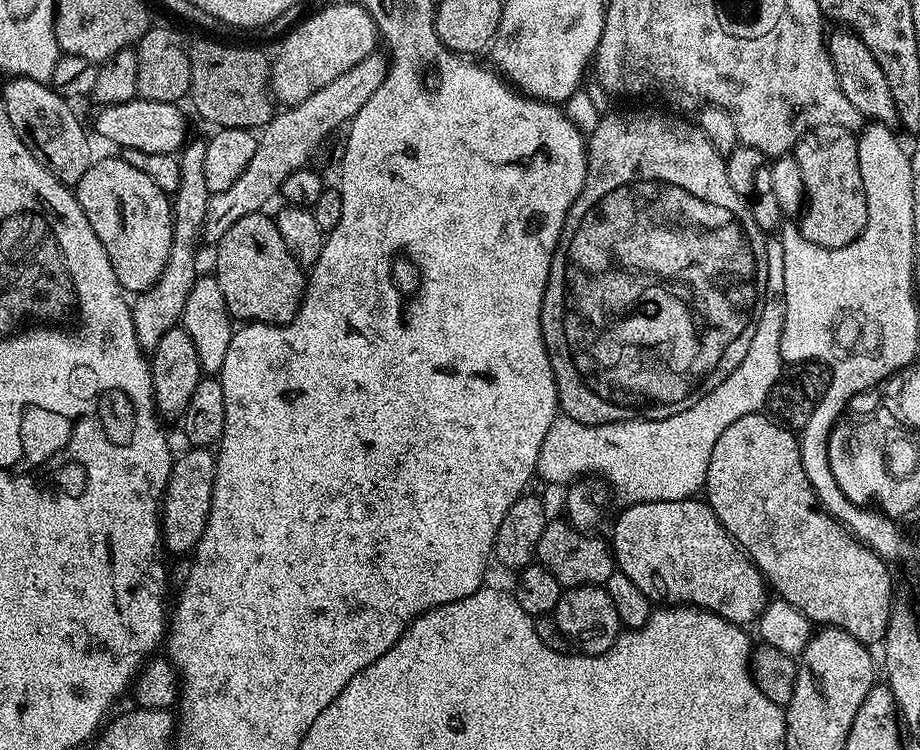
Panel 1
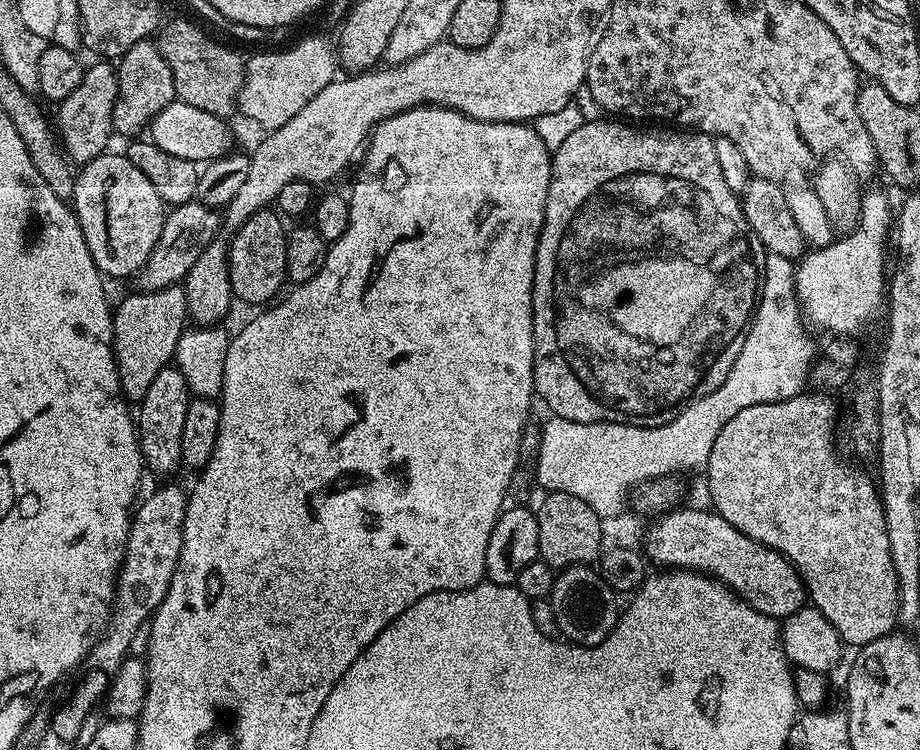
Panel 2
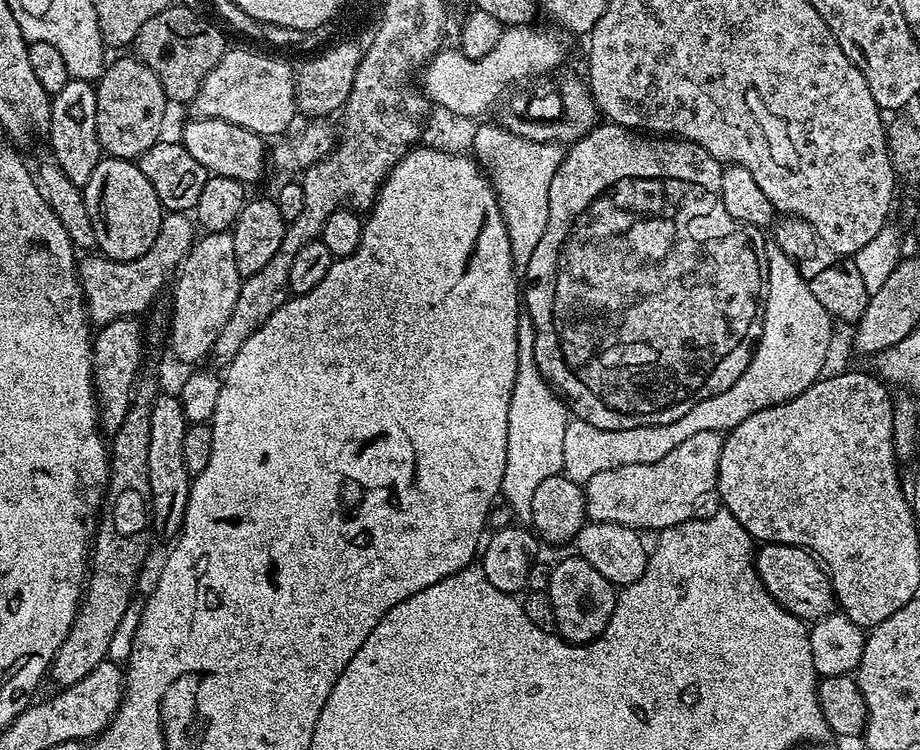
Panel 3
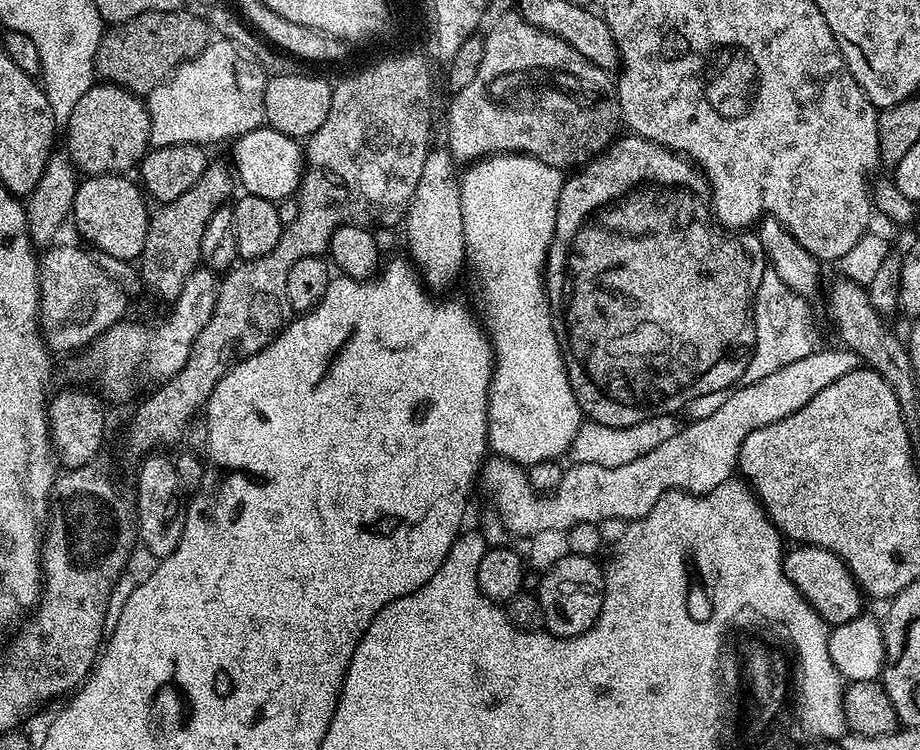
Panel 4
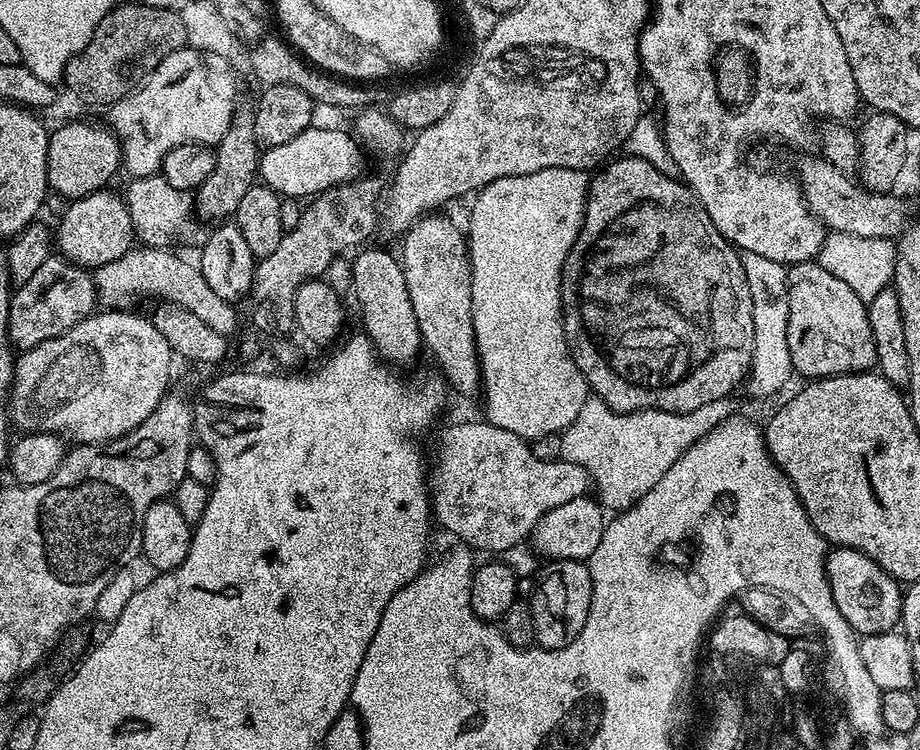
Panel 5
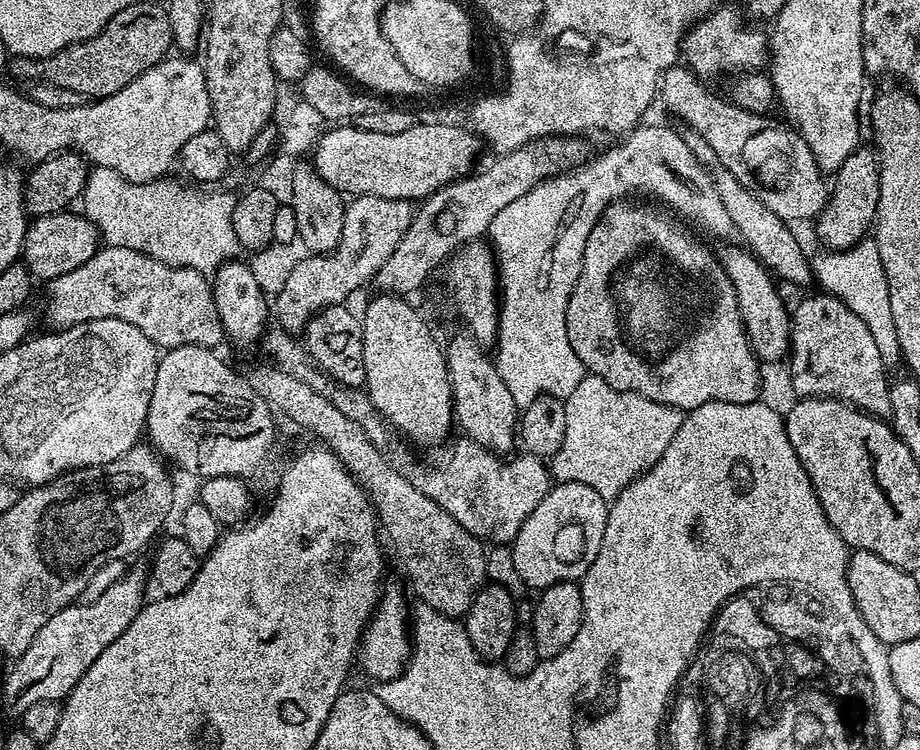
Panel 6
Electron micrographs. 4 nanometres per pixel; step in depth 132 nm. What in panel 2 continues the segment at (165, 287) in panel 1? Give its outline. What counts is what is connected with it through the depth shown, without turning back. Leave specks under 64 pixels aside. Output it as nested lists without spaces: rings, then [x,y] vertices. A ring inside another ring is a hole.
[[[180,284],[153,292],[136,290],[133,293],[120,305],[117,303],[112,313],[112,351],[120,367],[125,400],[139,402],[146,398],[146,390],[150,390],[150,382],[154,382],[158,370],[173,363],[178,338],[186,331],[190,317],[186,294]]]

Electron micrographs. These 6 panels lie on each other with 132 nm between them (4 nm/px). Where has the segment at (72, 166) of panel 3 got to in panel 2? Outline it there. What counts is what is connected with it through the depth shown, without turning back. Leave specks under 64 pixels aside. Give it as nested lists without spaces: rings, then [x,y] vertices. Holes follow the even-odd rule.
[[[98,60],[88,66],[83,78],[72,93],[61,101],[58,110],[56,130],[65,155],[73,165],[83,166],[98,158],[109,147],[110,134],[114,129],[113,110],[117,102],[118,82],[116,68],[109,61]]]

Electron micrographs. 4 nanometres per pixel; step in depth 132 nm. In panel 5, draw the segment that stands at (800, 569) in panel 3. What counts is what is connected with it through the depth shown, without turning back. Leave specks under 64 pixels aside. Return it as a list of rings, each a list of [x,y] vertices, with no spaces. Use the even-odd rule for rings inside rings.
[[[833,547],[828,555],[824,557],[824,569],[826,578],[830,582],[830,594],[834,594],[834,602],[838,605],[838,610],[846,622],[855,630],[857,637],[863,638],[891,632],[900,624],[900,615],[904,605],[904,592],[902,591],[901,581],[896,580],[878,562],[874,562],[866,554],[862,554],[853,548]]]

